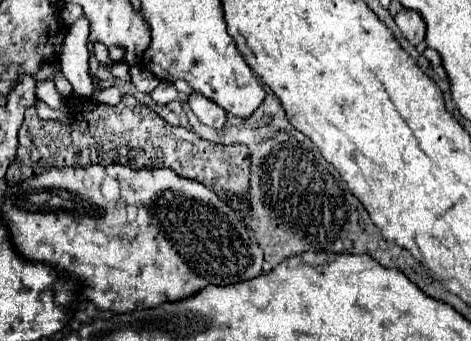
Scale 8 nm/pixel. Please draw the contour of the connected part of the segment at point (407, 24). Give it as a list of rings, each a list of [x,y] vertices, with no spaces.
[[[402,8],[398,14],[396,14],[396,24],[398,28],[402,30],[402,34],[410,40],[410,44],[420,44],[424,38],[426,38],[426,22],[422,20],[422,16],[414,10],[408,10],[408,8]]]

